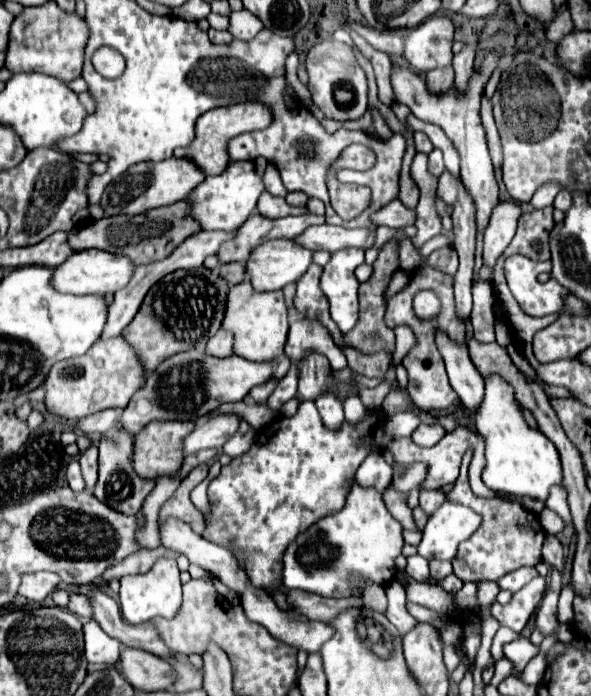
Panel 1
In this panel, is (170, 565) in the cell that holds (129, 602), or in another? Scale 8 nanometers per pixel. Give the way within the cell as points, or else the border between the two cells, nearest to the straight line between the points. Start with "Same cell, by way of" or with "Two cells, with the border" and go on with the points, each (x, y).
Same cell, by way of (135, 606)

